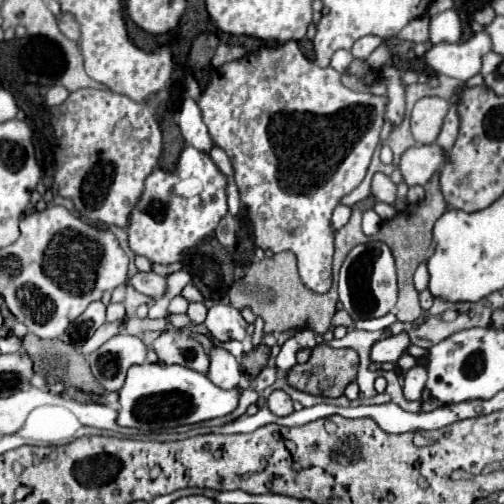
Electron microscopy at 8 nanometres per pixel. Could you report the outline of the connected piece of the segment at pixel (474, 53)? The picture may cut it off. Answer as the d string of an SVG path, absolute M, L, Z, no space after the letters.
M486 31L472 35L464 43L440 43L426 51L426 65L442 75L458 81L468 81L482 67L482 57L492 51L492 41Z

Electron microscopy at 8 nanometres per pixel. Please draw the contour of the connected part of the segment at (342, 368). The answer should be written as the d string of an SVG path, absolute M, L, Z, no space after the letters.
M326 343L316 345L312 357L288 371L288 383L310 395L340 397L348 383L356 381L358 353L354 349L332 349Z

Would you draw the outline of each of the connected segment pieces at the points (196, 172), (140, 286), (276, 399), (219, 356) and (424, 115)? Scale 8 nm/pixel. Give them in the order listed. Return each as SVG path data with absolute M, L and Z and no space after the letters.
M186 145L174 171L156 167L146 177L144 191L134 205L134 211L130 211L130 223L126 225L128 245L136 255L142 255L152 263L178 263L188 249L214 233L226 213L226 175L216 167L208 153Z
M148 271L148 273L136 273L132 279L130 279L130 285L144 293L144 295L150 295L154 299L160 299L164 297L166 293L166 277L162 275L156 275L154 271Z
M274 391L270 397L268 397L268 409L274 413L274 415L290 415L294 411L292 407L292 399L284 393L284 391Z
M214 345L210 351L210 369L208 369L208 379L222 387L222 389L232 389L240 383L242 377L242 369L240 363L222 347Z
M422 97L412 109L412 135L418 143L430 145L436 141L442 121L448 113L450 103L438 97Z

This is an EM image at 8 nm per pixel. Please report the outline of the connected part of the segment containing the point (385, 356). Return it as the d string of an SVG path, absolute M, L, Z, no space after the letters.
M402 331L398 335L392 335L392 337L378 341L372 347L370 355L372 355L374 363L396 363L406 353L408 347L410 347L410 337L406 331Z

